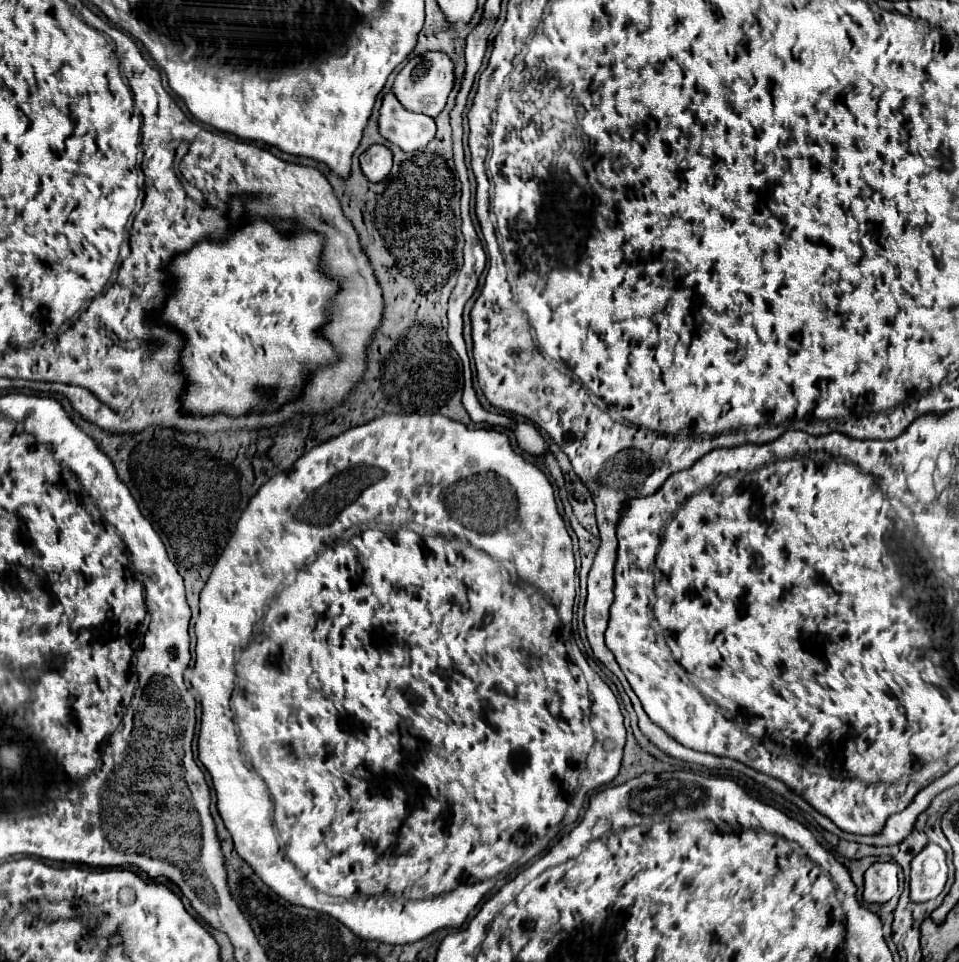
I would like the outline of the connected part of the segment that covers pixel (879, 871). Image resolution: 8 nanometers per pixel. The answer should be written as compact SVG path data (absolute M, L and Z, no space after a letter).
M874 863L864 873L864 901L886 903L898 891L898 867L894 863Z

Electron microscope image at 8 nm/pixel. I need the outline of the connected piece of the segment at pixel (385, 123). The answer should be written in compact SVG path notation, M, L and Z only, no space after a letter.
M392 93L384 95L378 129L386 141L398 145L406 153L426 147L436 135L436 125L432 117L406 111Z

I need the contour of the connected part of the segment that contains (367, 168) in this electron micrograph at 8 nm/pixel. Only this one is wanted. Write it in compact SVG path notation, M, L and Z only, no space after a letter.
M372 145L368 151L360 155L360 167L370 181L378 183L392 169L392 151L384 145Z

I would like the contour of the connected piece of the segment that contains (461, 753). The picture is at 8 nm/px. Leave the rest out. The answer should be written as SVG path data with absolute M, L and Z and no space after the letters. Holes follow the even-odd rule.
M430 413L430 415L382 415L374 421L368 421L364 425L358 425L354 429L348 429L342 435L336 435L334 439L328 439L326 443L314 447L314 451L308 451L306 455L302 455L302 459L298 459L292 469L274 475L272 479L268 479L260 489L258 495L254 495L254 499L250 499L248 507L242 513L242 519L236 523L234 535L228 539L226 549L222 551L218 563L212 569L212 575L206 583L206 587L200 593L200 615L198 621L194 625L194 633L196 633L196 663L194 669L190 671L190 683L192 687L198 691L200 695L200 703L202 703L202 729L200 729L200 737L198 737L198 759L202 761L202 765L208 769L208 773L212 775L212 783L216 785L216 797L218 797L218 813L226 825L226 829L230 831L232 839L234 839L234 847L238 851L238 855L242 855L242 859L246 863L250 863L250 867L254 869L254 873L282 899L286 899L292 905L300 905L306 909L314 909L320 913L326 913L334 919L338 919L342 925L346 925L356 937L366 939L366 941L380 941L380 943L390 943L390 945L406 945L406 943L414 943L424 939L426 935L444 929L444 927L460 927L466 917L470 915L470 911L484 899L484 895L490 891L492 883L484 881L490 879L498 873L502 873L504 869L514 869L514 867L522 867L526 865L532 857L536 857L538 853L542 853L548 843L556 837L556 835L565 828L565 826L573 824L582 814L584 805L584 795L588 791L593 791L608 785L620 771L620 763L622 763L622 753L624 753L624 743L626 743L626 727L624 727L624 715L620 711L618 699L616 695L610 691L610 687L592 671L586 658L583 656L578 645L574 641L569 641L568 654L565 642L572 637L572 630L569 629L573 619L574 599L576 597L576 566L573 553L572 540L564 527L562 517L558 515L556 509L556 501L554 501L554 489L550 485L550 481L546 479L546 475L532 463L524 461L521 453L517 453L510 447L510 441L504 433L494 431L494 429L468 429L466 425L452 421L440 413ZM398 495L406 497L410 507L408 511L402 511L398 507ZM366 521L382 521L382 523L400 523L400 521L416 521L422 527L434 529L438 533L444 535L432 535L432 537L422 537L410 529L388 529L388 531L380 531L380 529L366 529L358 535L344 542L344 531L350 529L352 525L360 525Z

